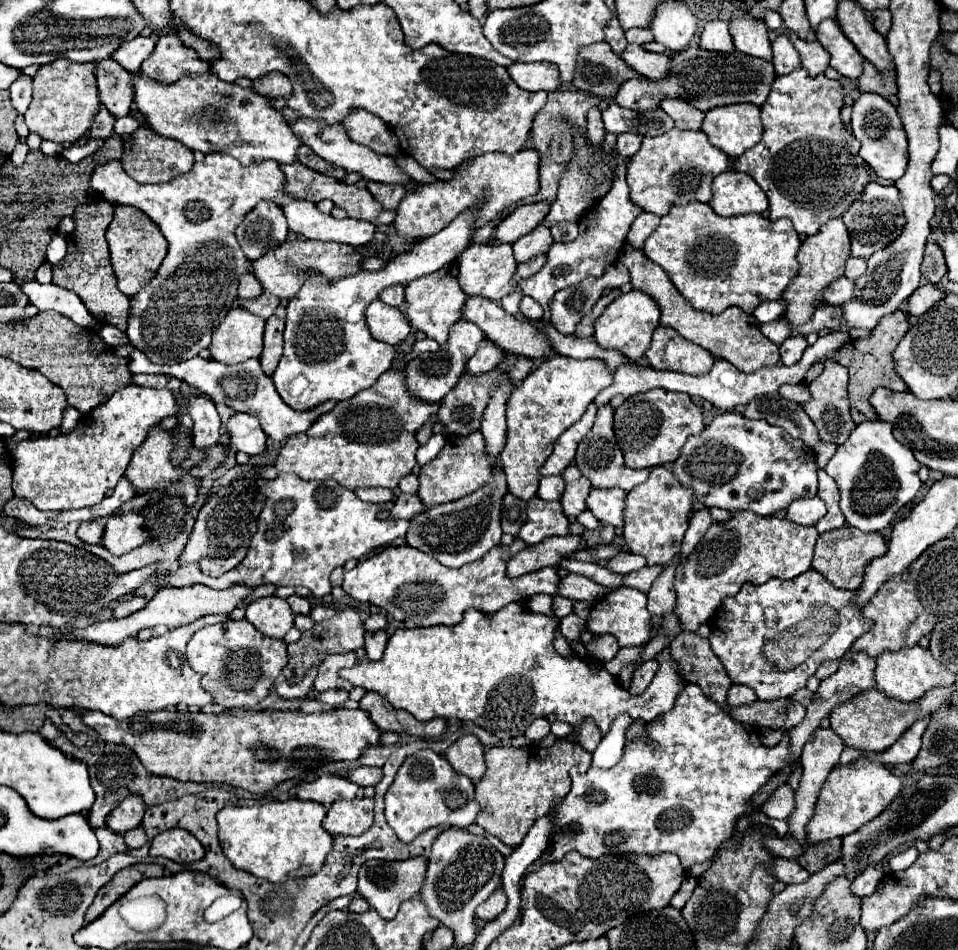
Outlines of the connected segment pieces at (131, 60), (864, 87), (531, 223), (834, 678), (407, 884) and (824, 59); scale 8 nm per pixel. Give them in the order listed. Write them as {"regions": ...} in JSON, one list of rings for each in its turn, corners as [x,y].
{"regions":[[[[136,36],[134,40],[130,40],[130,44],[122,44],[122,48],[118,48],[118,52],[112,54],[112,58],[118,60],[132,74],[138,74],[140,64],[152,54],[154,46],[156,36]]],[[[864,60],[864,72],[856,80],[856,88],[860,92],[880,94],[886,100],[896,100],[896,94],[898,94],[896,72],[892,72],[892,70],[880,72],[878,68],[874,68],[874,64],[870,64],[868,60]]],[[[534,202],[534,204],[524,204],[516,208],[496,226],[494,240],[514,244],[522,234],[532,232],[546,218],[548,210],[550,210],[550,204],[546,202]]],[[[848,652],[848,654],[842,658],[842,662],[840,662],[838,672],[832,674],[832,676],[828,676],[828,678],[824,678],[824,680],[820,682],[820,688],[816,690],[816,694],[814,694],[810,706],[806,708],[806,716],[804,716],[804,720],[788,732],[788,734],[790,734],[790,746],[792,746],[790,750],[792,750],[792,756],[794,756],[794,758],[800,756],[800,752],[802,752],[806,740],[808,740],[808,738],[812,736],[812,732],[820,726],[822,718],[830,716],[830,712],[832,712],[836,706],[848,702],[848,700],[854,698],[856,694],[866,692],[866,690],[870,690],[870,688],[876,686],[876,680],[874,680],[874,668],[876,668],[874,658],[866,656],[864,652],[854,652],[854,654]]],[[[424,856],[398,860],[398,862],[368,860],[358,872],[358,892],[368,900],[370,908],[376,910],[382,918],[394,918],[402,902],[420,894],[426,878],[426,868],[428,868],[428,862]]],[[[790,34],[792,38],[792,44],[794,48],[800,52],[800,58],[802,58],[802,66],[808,70],[808,74],[814,78],[818,74],[822,74],[828,64],[830,64],[830,54],[814,40],[814,42],[806,42],[806,40],[800,40],[796,34]]]]}

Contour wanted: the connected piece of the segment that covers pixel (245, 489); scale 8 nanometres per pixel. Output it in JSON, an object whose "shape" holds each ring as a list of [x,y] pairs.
{"shape":[[[246,474],[238,480],[234,480],[232,484],[222,486],[202,506],[202,510],[196,518],[192,536],[178,562],[180,564],[196,562],[196,564],[200,564],[202,572],[206,572],[208,576],[220,576],[220,574],[236,568],[244,560],[250,540],[256,534],[258,514],[262,512],[264,502],[266,502],[266,496],[260,490],[258,474]]]}

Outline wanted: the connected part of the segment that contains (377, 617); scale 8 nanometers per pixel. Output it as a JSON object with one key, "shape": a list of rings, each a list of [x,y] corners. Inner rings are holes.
{"shape":[[[372,614],[372,616],[366,618],[364,626],[366,626],[366,630],[386,630],[388,628],[388,620],[386,620],[384,614]]]}

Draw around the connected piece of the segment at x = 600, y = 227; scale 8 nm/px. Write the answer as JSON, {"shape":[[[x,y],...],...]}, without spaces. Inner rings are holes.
{"shape":[[[622,134],[618,136],[618,142],[616,142],[616,170],[614,170],[614,184],[610,188],[610,192],[598,202],[594,204],[586,216],[578,222],[580,226],[580,236],[574,240],[574,242],[568,242],[568,244],[562,244],[562,242],[556,242],[550,252],[548,252],[548,260],[544,264],[544,268],[532,276],[530,280],[524,280],[520,284],[522,292],[526,296],[532,296],[536,302],[540,302],[540,306],[544,308],[544,320],[548,322],[550,320],[550,300],[552,296],[558,292],[558,290],[564,290],[564,288],[570,288],[578,282],[582,282],[584,278],[588,276],[602,276],[604,270],[616,262],[618,258],[618,252],[620,248],[624,246],[626,242],[626,234],[630,230],[630,224],[634,222],[634,218],[642,212],[640,206],[636,206],[632,200],[630,200],[630,190],[628,190],[628,184],[626,184],[626,160],[630,156],[634,156],[638,150],[640,150],[640,142],[642,142],[642,136],[634,136],[634,134]]]}

